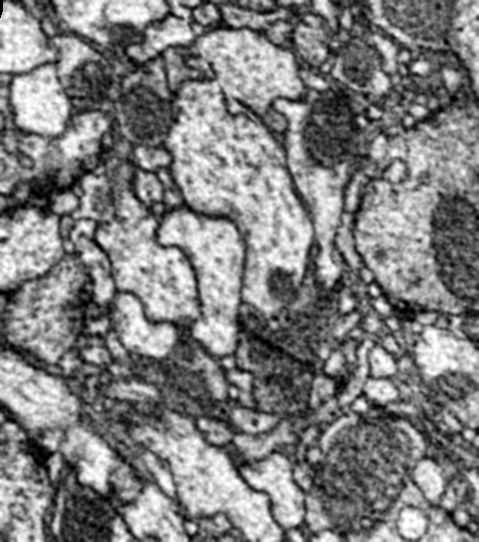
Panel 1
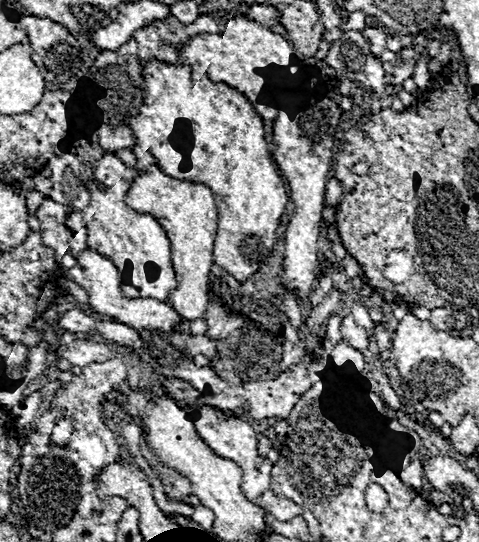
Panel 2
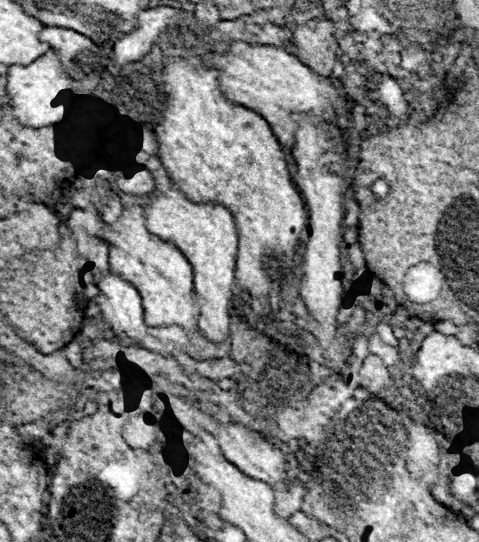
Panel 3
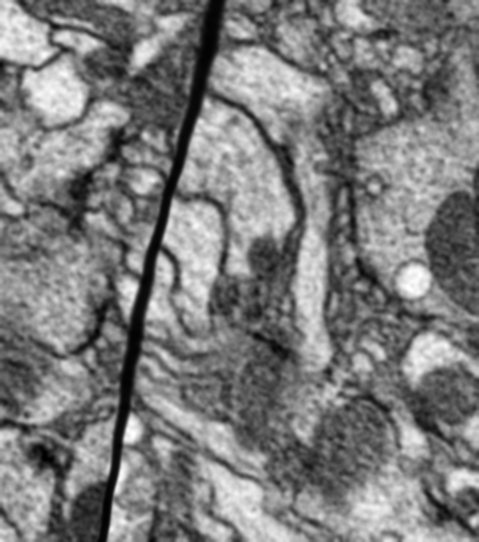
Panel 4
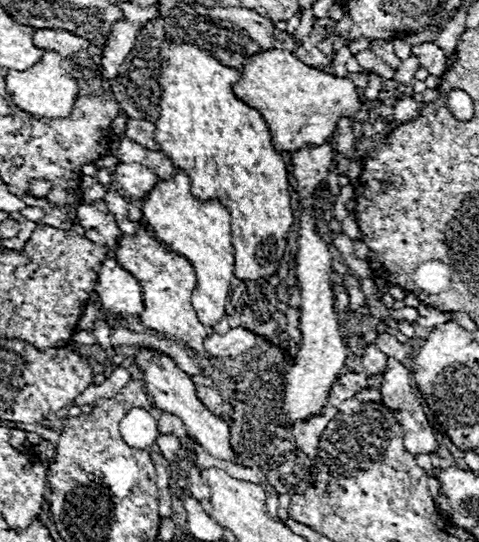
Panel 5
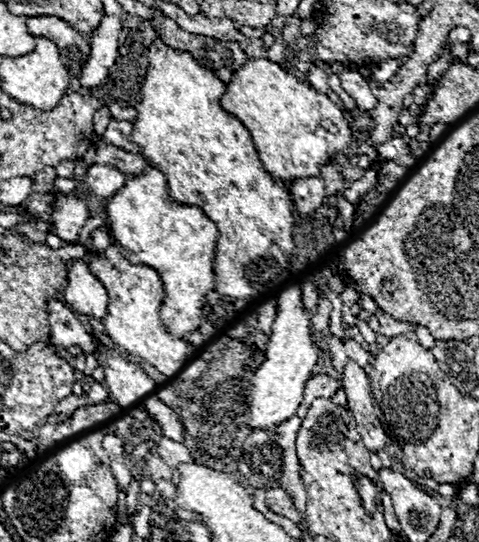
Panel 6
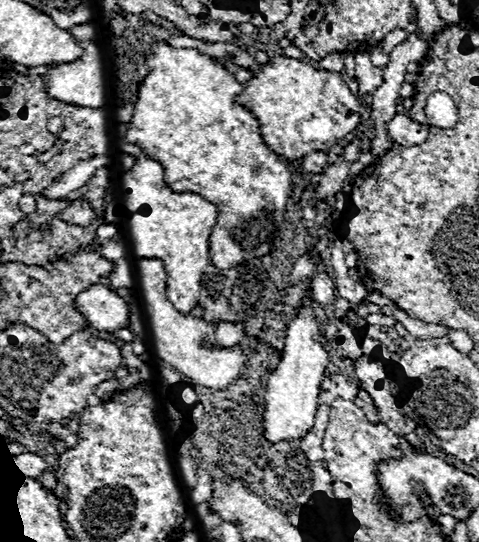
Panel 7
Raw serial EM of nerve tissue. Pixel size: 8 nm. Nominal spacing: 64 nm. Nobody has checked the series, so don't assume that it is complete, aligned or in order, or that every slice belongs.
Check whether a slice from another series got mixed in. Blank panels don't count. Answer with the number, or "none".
none

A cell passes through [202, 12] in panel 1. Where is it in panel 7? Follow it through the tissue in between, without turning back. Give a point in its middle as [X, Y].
[190, 1]

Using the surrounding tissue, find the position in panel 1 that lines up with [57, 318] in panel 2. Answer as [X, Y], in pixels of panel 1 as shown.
[87, 354]

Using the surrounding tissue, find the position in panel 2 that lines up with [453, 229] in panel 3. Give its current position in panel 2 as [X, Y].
[432, 213]

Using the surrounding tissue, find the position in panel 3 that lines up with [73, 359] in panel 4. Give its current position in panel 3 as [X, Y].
[58, 356]

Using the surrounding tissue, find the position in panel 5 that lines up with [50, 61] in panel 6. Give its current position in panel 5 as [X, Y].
[59, 68]

